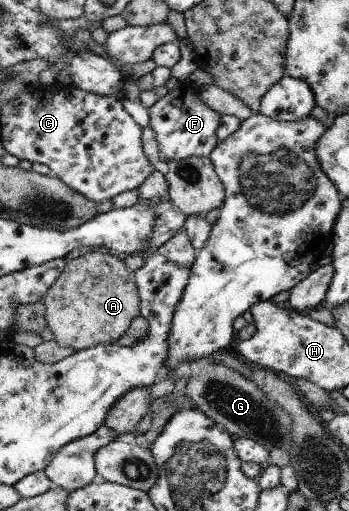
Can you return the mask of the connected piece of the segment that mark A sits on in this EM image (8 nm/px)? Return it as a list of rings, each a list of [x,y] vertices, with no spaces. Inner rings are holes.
[[[84,250],[76,258],[65,260],[65,265],[57,279],[47,288],[42,297],[44,320],[48,337],[59,347],[83,350],[96,345],[115,344],[127,328],[133,317],[139,316],[139,298],[133,272],[123,262],[123,257],[116,253]]]

